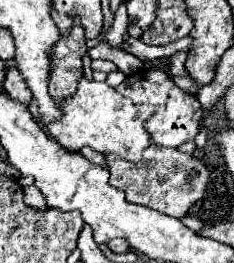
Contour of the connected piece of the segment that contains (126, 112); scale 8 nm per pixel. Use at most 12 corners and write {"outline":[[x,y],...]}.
{"outline":[[81,79],[47,127],[65,149],[139,161],[155,105]]}

